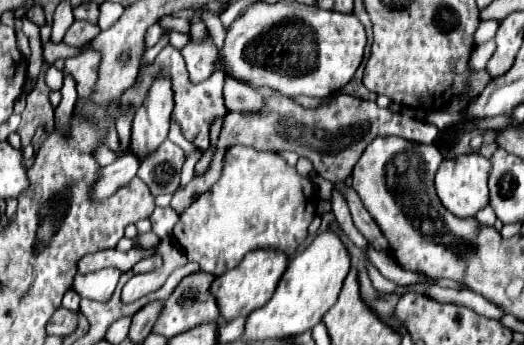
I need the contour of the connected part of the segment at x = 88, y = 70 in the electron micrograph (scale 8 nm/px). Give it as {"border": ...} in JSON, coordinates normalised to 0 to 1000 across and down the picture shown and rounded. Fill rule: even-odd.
{"border":[[[162,145],[143,168],[124,174],[120,214],[135,214],[147,249],[147,284],[170,284],[174,261],[181,249],[181,214],[185,214],[185,186],[189,186],[189,151]]]}

